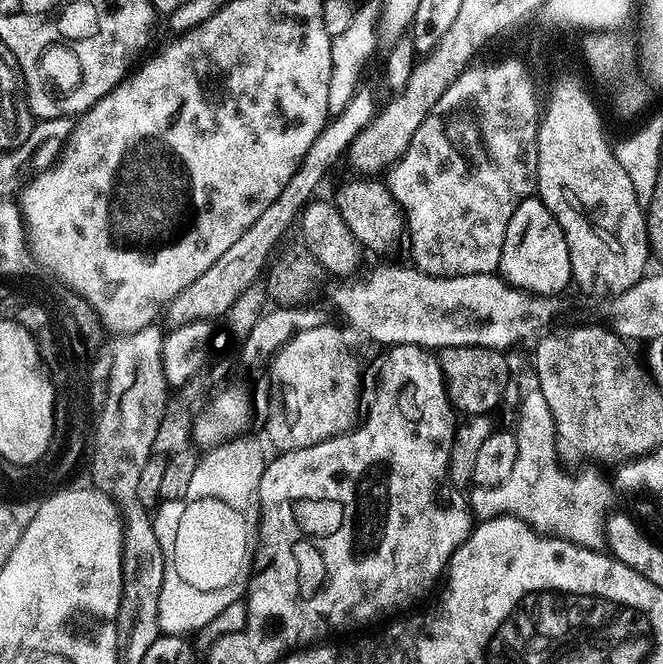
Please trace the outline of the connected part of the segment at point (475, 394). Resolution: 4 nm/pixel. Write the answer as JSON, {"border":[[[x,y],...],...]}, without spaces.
{"border":[[[476,345],[450,346],[439,349],[438,359],[444,375],[448,401],[457,413],[469,416],[488,416],[500,404],[508,388],[508,360],[503,351]]]}

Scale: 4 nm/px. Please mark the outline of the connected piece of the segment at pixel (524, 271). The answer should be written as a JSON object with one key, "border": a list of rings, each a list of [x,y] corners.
{"border":[[[538,198],[523,200],[506,226],[506,238],[502,242],[502,258],[499,275],[513,287],[534,296],[555,297],[567,284],[573,283],[570,266],[570,250],[562,234],[562,226],[546,210]]]}

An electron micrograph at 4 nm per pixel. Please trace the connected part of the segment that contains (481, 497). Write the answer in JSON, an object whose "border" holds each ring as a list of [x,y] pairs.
{"border":[[[531,390],[520,400],[520,417],[516,420],[516,425],[514,425],[514,431],[516,433],[516,441],[518,442],[518,454],[514,458],[514,470],[510,470],[510,478],[506,478],[506,482],[502,482],[498,486],[493,488],[482,488],[479,486],[473,487],[471,491],[467,493],[466,499],[468,501],[468,507],[475,519],[477,521],[481,520],[493,520],[499,516],[516,516],[517,519],[529,525],[533,528],[535,532],[539,532],[541,536],[552,536],[557,540],[568,540],[572,544],[577,544],[579,548],[594,548],[597,550],[603,549],[605,547],[605,521],[606,521],[606,511],[604,512],[604,507],[608,504],[608,499],[611,498],[612,492],[614,493],[614,488],[611,483],[608,484],[604,481],[603,471],[592,470],[596,472],[580,472],[577,476],[571,476],[568,472],[563,472],[560,469],[561,459],[558,457],[556,451],[556,423],[554,422],[554,414],[550,414],[550,406],[546,406],[546,398],[542,398],[542,394],[538,390]]]}

